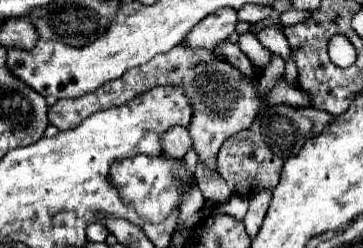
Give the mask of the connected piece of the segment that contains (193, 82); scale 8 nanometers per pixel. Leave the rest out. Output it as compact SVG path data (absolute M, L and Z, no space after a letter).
M182 44L166 54L154 56L150 62L126 70L126 74L120 80L108 82L102 86L102 90L96 90L94 94L86 94L86 98L64 98L58 100L54 106L50 106L48 120L54 124L58 130L72 130L76 128L82 120L92 116L94 112L122 106L130 102L136 94L142 94L154 86L164 86L164 84L182 84L190 104L194 106L194 118L188 126L190 136L194 138L194 150L198 154L198 160L212 172L216 172L216 156L222 146L222 142L240 130L246 130L252 120L256 118L256 112L260 108L260 102L268 100L274 104L288 104L288 106L298 106L306 108L310 106L310 96L302 94L298 86L288 86L284 80L280 80L274 90L266 98L256 98L256 84L250 82L250 78L242 78L240 70L234 70L228 62L220 60L216 54L208 50L186 50Z

